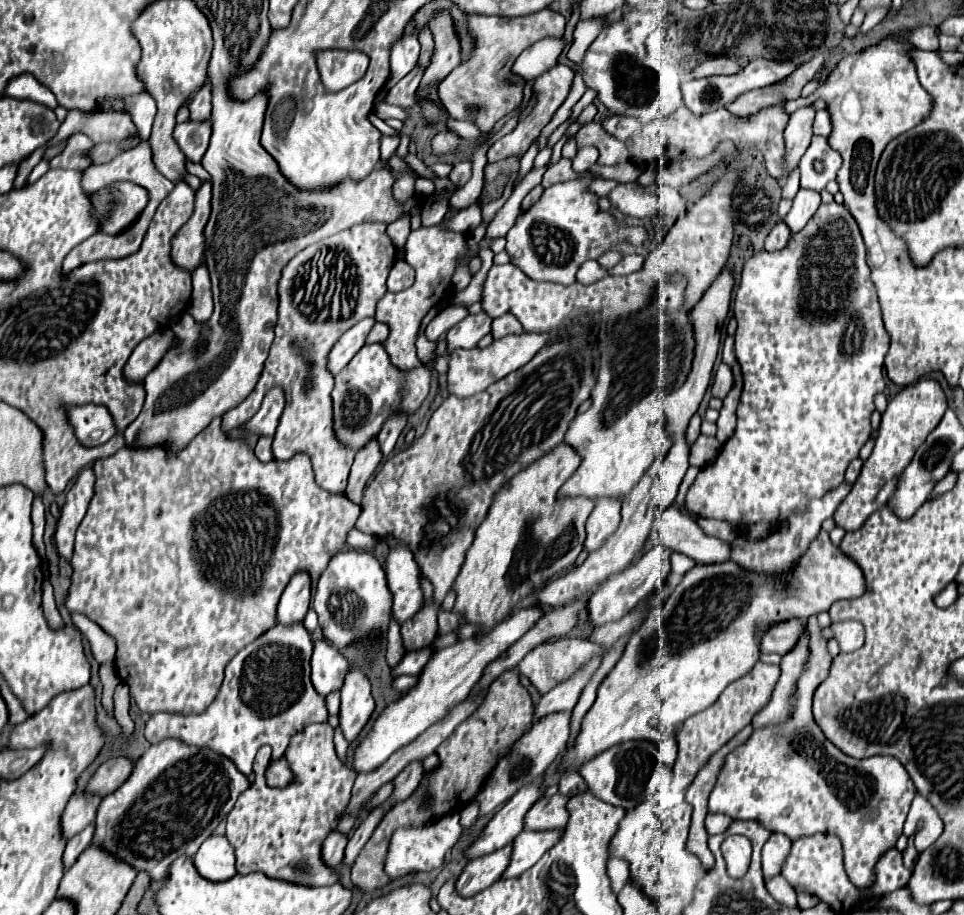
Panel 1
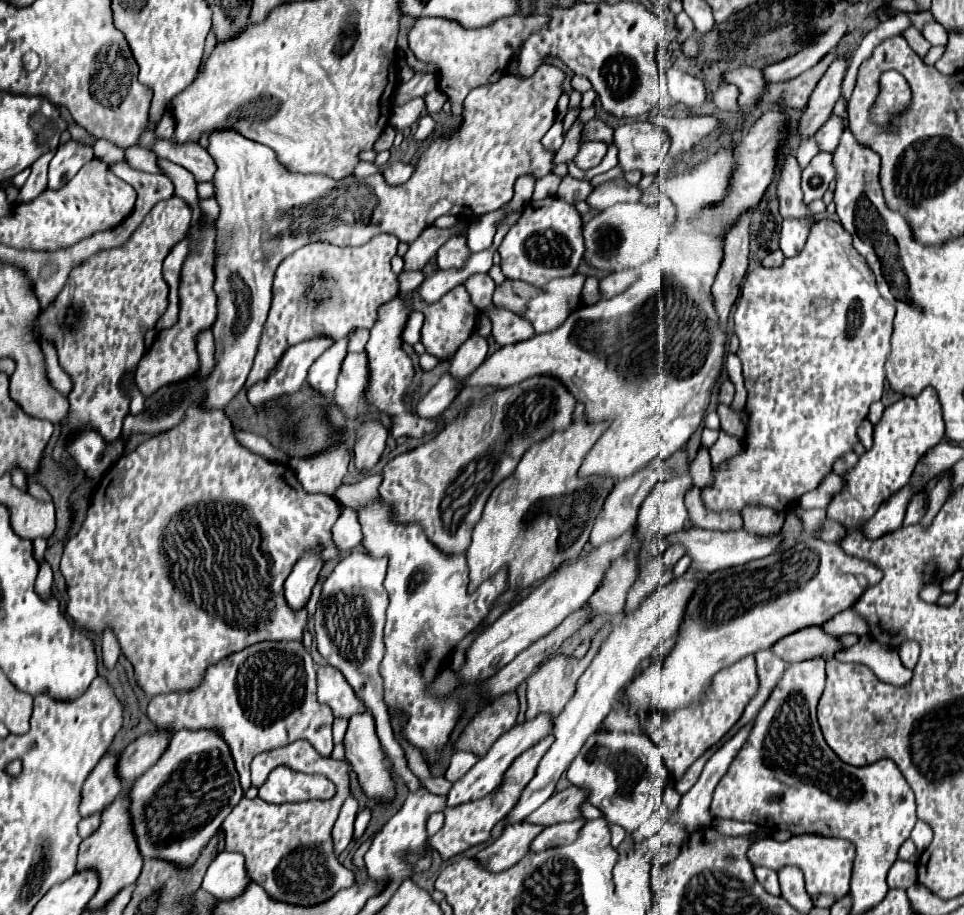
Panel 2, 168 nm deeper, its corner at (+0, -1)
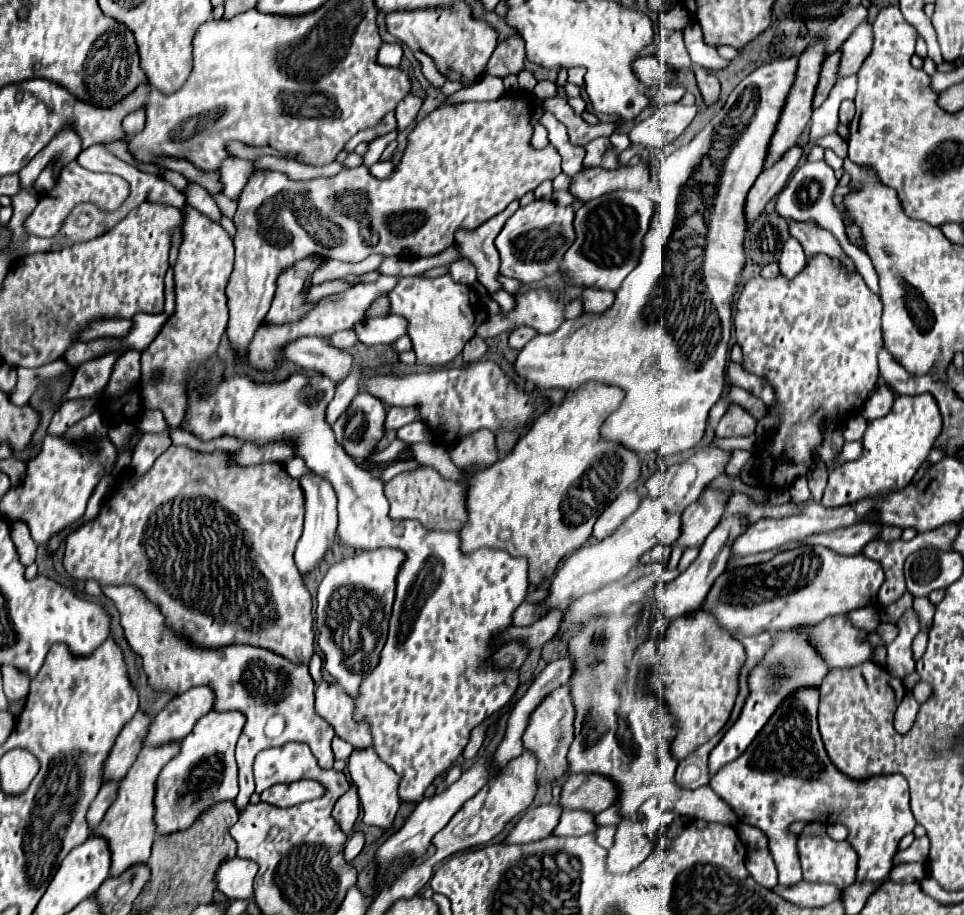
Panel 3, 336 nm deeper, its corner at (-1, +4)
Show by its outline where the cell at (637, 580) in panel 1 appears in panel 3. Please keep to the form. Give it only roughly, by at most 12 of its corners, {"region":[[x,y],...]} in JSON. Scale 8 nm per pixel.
{"region":[[703,492],[681,514],[677,546],[701,548],[727,494]]}

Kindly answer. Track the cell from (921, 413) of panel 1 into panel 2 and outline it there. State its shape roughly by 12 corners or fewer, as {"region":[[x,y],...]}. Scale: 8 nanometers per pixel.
{"region":[[926,387],[884,409],[826,513],[856,529],[944,437]]}

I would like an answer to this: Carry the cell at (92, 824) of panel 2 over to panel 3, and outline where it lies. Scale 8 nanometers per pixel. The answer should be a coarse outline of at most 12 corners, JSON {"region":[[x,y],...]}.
{"region":[[115,782],[101,786],[87,812],[89,828],[103,820],[117,794]]}

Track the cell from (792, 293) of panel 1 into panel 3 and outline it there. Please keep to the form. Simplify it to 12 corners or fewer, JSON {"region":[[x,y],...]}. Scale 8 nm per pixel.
{"region":[[827,254],[733,318],[779,416],[759,478],[805,476],[879,378],[881,298]]}

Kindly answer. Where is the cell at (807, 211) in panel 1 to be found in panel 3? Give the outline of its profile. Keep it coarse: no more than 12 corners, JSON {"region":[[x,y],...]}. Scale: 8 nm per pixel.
{"region":[[793,236],[779,258],[781,274],[793,278],[805,266],[805,252]]}

